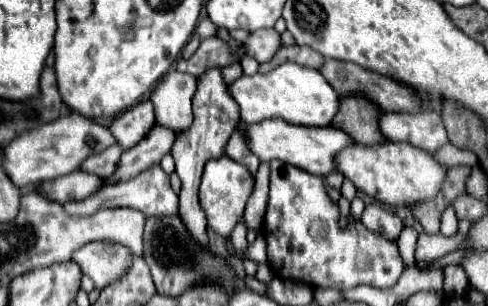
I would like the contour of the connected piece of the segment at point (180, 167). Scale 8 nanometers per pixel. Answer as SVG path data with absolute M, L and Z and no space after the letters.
M211 67L203 75L197 77L197 91L193 95L193 123L189 129L177 133L177 139L171 147L171 155L175 161L175 171L181 179L181 193L179 193L179 219L187 227L189 235L195 239L195 243L209 251L209 239L207 239L207 221L203 217L201 205L199 205L199 181L203 175L203 165L211 157L221 157L225 153L225 145L229 137L233 135L237 123L239 123L239 105L229 93L229 85L223 81L221 67Z

